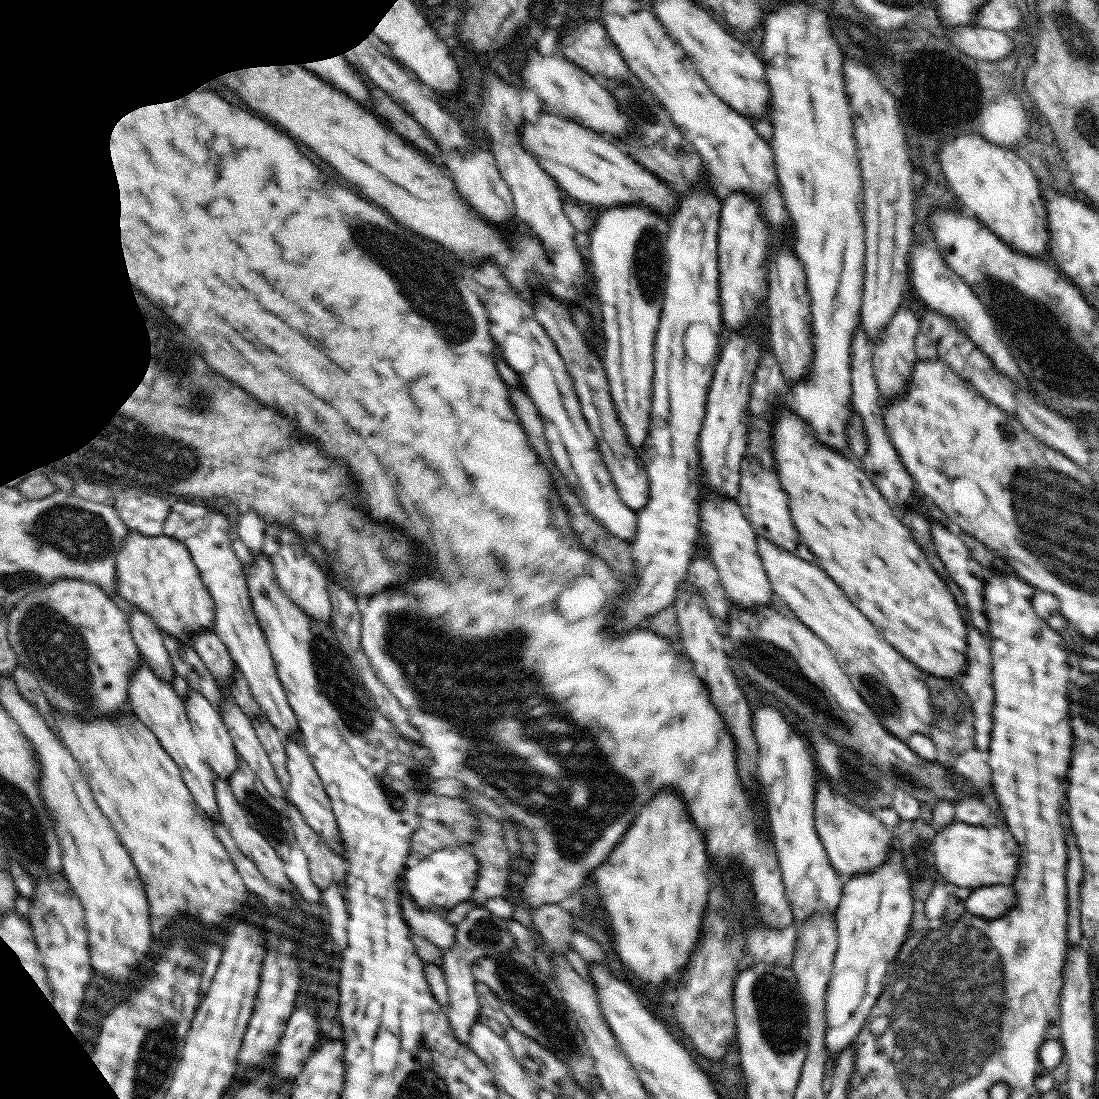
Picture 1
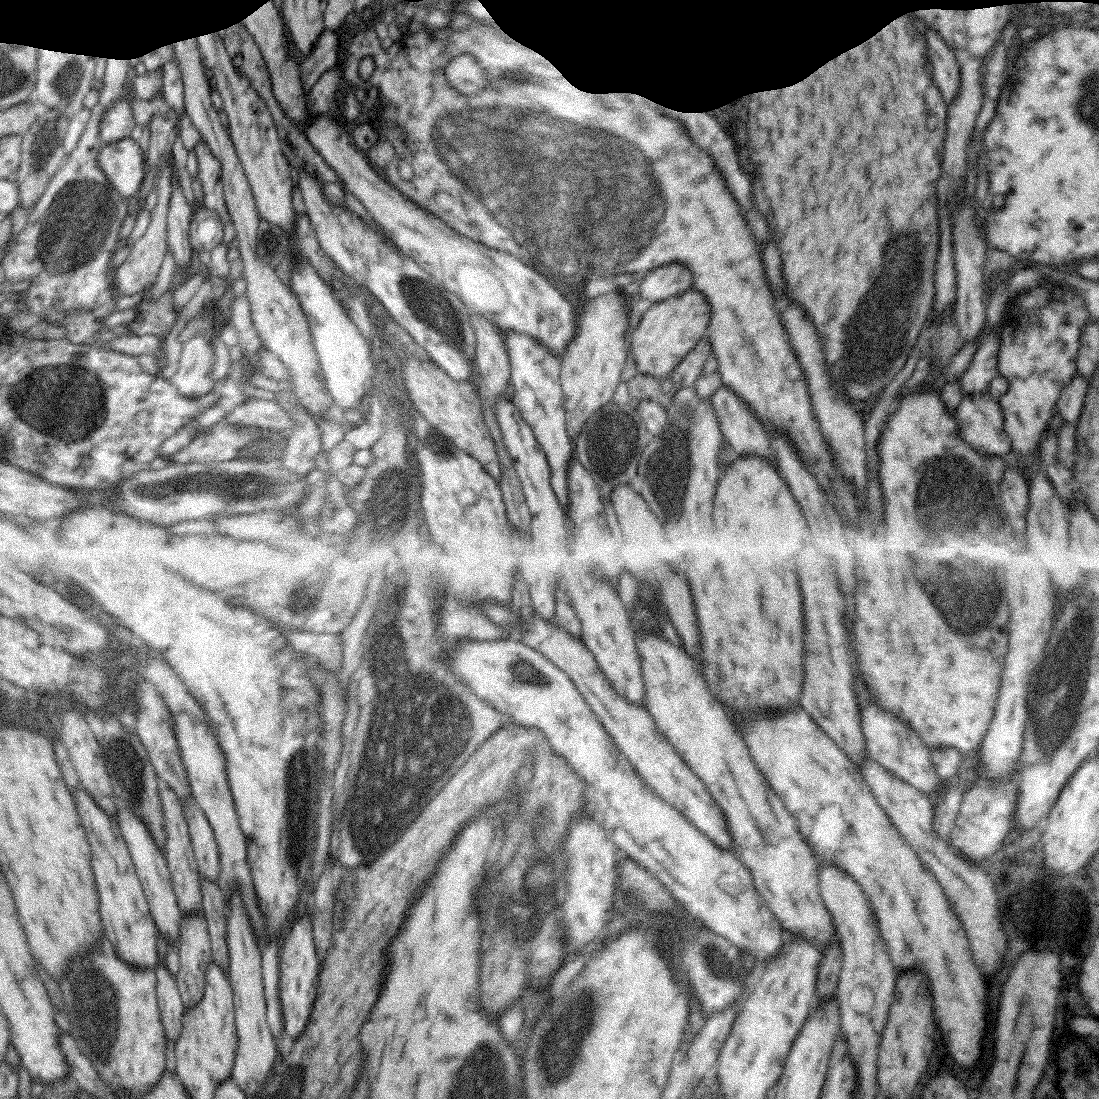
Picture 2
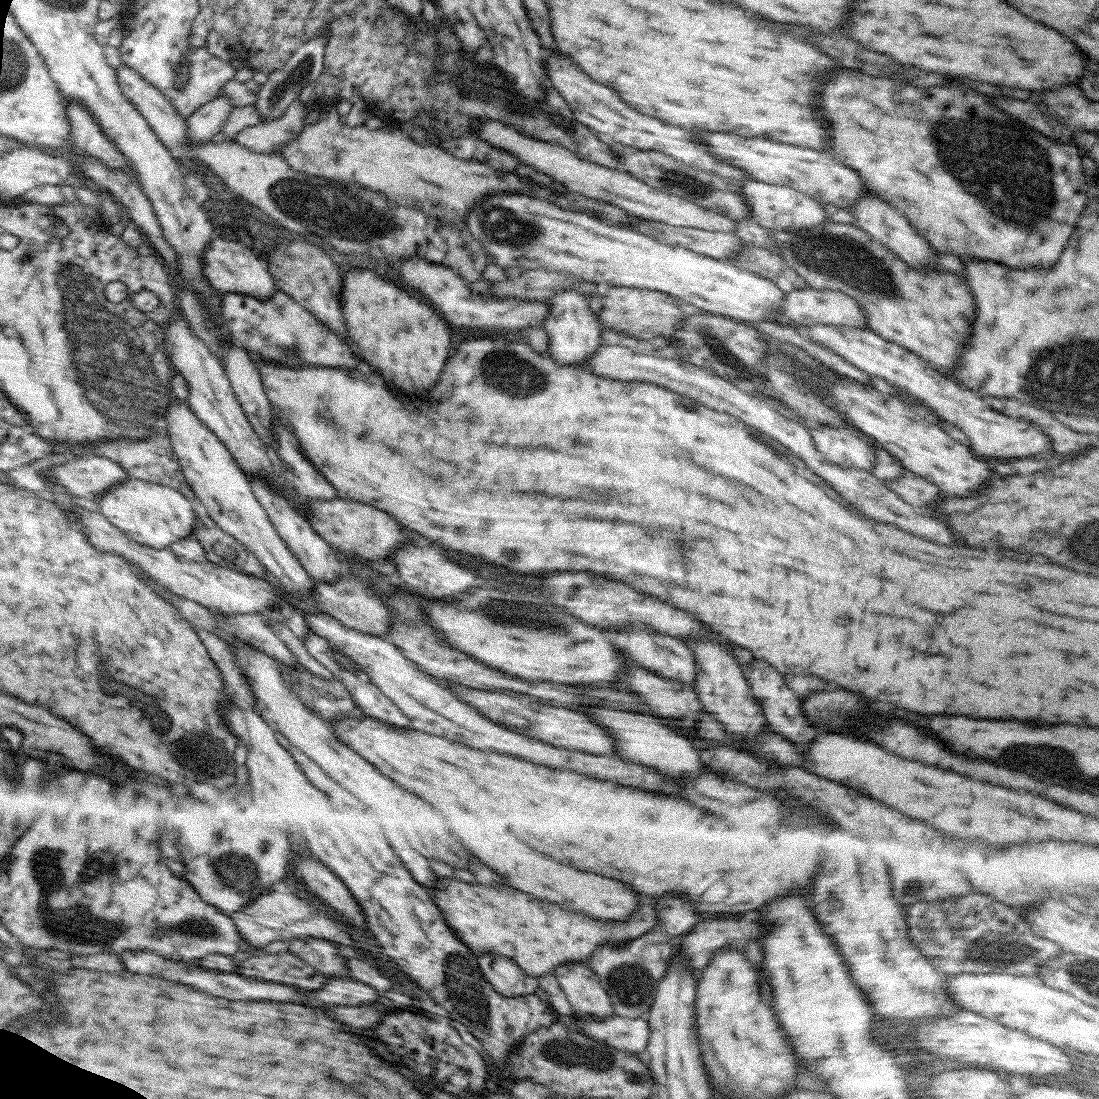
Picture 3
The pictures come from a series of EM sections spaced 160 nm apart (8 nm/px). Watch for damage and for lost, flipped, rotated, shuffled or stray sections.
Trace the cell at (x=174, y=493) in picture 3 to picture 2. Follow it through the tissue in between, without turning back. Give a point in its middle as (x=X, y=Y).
(x=668, y=331)

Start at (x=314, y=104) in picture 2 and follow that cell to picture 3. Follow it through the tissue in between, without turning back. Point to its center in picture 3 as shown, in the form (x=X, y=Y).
(x=205, y=123)

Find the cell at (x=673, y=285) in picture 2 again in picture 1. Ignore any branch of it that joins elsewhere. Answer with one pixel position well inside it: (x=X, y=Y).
(x=990, y=901)

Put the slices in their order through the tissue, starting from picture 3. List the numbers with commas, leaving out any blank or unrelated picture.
3, 1, 2

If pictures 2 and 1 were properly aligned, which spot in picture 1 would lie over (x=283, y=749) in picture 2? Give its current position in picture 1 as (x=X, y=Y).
(x=350, y=733)

